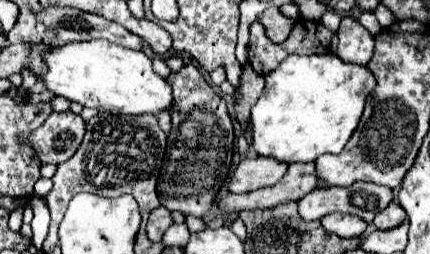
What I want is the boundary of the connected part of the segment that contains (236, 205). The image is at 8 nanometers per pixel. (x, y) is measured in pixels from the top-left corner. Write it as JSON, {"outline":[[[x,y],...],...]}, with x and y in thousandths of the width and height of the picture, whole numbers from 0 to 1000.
{"outline":[[[677,646],[663,701],[640,732],[570,756],[570,764],[528,764],[509,780],[509,811],[523,843],[551,843],[560,827],[588,819],[630,819],[658,795],[691,795],[700,772],[737,740],[737,669],[728,646]]]}

